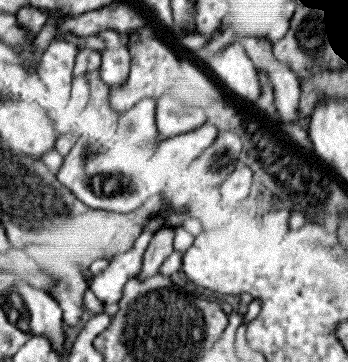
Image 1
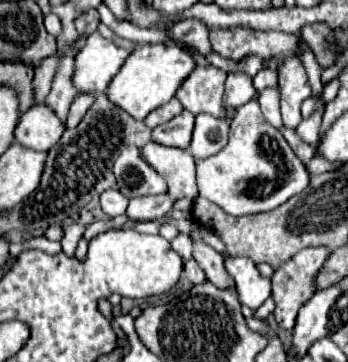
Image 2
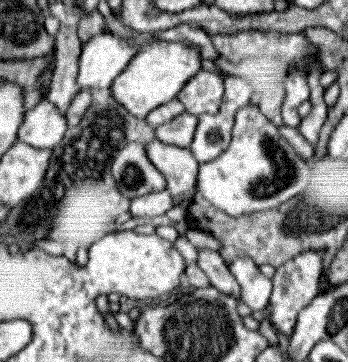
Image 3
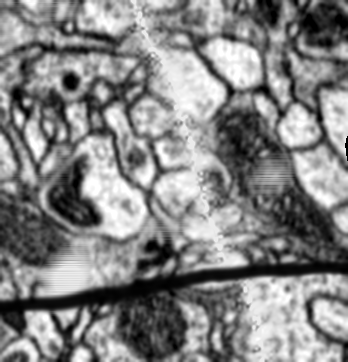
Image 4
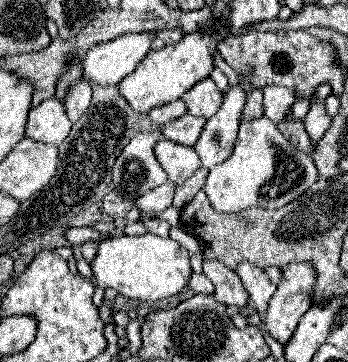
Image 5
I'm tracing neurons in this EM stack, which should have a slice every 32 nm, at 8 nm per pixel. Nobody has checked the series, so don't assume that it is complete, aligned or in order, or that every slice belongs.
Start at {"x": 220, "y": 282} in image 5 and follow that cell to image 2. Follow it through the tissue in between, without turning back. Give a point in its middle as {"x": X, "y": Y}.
{"x": 212, "y": 264}

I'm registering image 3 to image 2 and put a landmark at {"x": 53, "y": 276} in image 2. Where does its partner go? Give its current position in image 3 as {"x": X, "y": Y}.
{"x": 53, "y": 276}

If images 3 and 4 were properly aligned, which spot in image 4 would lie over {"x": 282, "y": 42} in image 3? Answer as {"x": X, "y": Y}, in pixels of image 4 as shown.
{"x": 69, "y": 60}

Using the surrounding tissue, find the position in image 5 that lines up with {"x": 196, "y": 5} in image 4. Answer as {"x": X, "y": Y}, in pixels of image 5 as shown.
{"x": 148, "y": 4}

